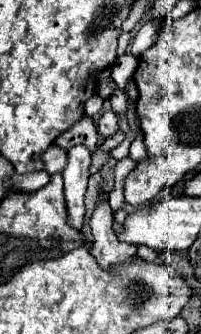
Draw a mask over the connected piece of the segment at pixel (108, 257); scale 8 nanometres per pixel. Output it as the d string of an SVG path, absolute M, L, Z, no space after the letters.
M103 180L99 184L99 194L97 194L97 204L95 204L95 212L89 220L91 224L91 234L93 234L93 246L91 252L95 254L97 262L101 264L101 268L109 268L113 264L121 264L127 258L137 254L137 248L133 244L123 244L117 240L117 234L113 230L113 210L109 206L109 202L103 198L105 192L103 188Z

